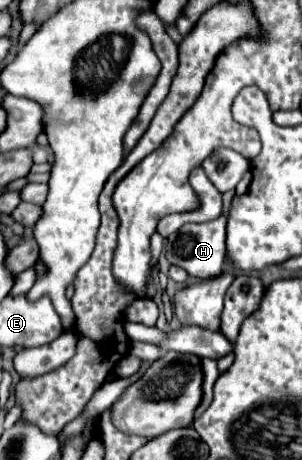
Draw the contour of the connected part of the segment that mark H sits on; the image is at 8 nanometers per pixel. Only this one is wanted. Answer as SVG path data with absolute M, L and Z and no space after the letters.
M220 215L218 219L208 221L208 223L200 223L200 225L188 223L188 225L180 227L180 231L172 233L166 241L166 259L170 261L170 265L182 267L190 277L196 277L196 279L218 277L224 267L226 219L228 219L228 215Z

